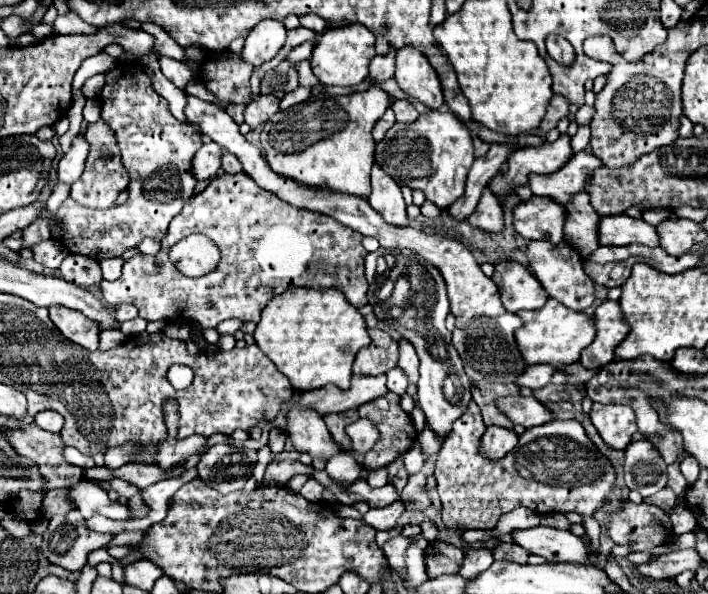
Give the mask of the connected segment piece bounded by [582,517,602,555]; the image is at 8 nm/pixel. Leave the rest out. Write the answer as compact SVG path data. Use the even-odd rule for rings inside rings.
M582 517L582 519L584 519L582 523L584 523L586 534L588 535L588 537L590 537L591 545L594 552L593 554L598 555L600 550L600 531L602 531L602 529L600 529L600 525L598 525L598 521L596 521L594 517Z

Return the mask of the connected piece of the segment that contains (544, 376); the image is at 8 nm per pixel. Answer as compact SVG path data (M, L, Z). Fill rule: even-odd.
M530 365L520 377L518 377L518 385L522 387L530 387L530 389L538 389L538 387L544 387L550 383L550 377L558 373L554 371L552 367L546 367L546 365Z

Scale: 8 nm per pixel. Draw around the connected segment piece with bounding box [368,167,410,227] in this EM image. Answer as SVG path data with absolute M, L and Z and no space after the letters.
M372 167L372 193L368 203L384 217L386 223L398 227L406 227L410 223L400 185L390 175L386 175L382 167Z

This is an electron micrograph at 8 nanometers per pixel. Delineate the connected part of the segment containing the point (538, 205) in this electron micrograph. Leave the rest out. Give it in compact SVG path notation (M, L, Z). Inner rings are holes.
M532 195L514 207L514 229L524 239L560 243L564 239L564 207L546 197Z

